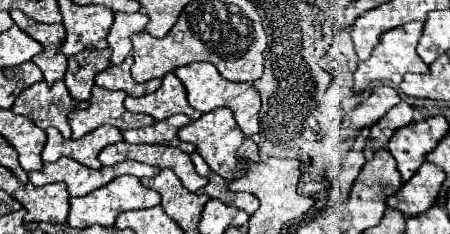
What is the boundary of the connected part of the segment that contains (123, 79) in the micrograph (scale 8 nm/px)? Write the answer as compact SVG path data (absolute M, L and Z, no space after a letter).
M127 56L123 60L123 64L109 66L101 74L97 74L95 84L101 86L101 88L109 88L109 90L123 90L123 92L127 92L129 96L135 96L135 98L151 94L161 86L161 80L149 80L147 84L137 84L129 74L131 64L133 64L133 58Z

